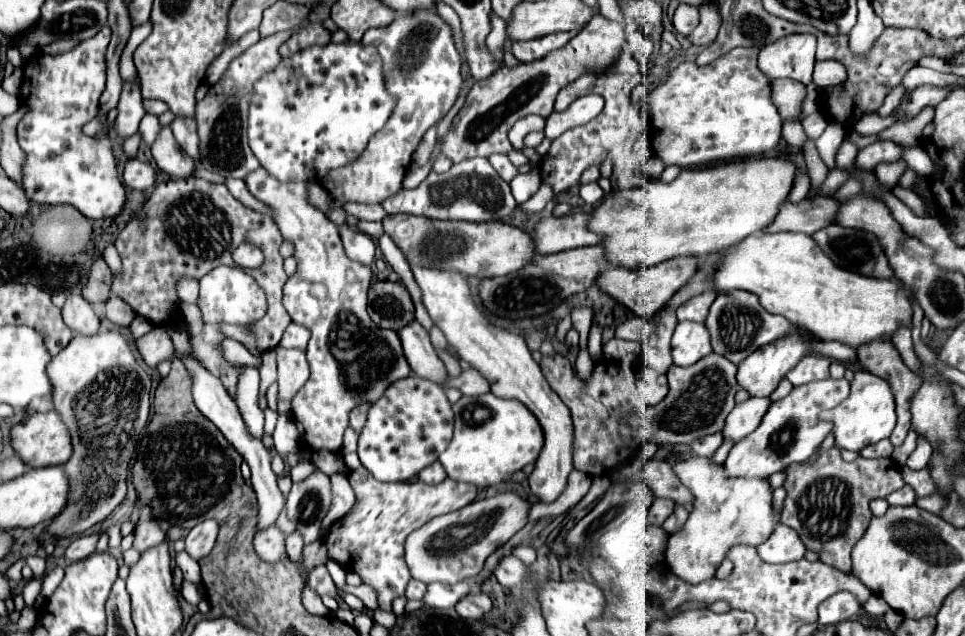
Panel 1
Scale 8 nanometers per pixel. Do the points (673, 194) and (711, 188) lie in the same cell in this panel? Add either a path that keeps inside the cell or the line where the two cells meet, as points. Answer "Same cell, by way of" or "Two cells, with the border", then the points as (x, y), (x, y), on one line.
Same cell, by way of (693, 197)

